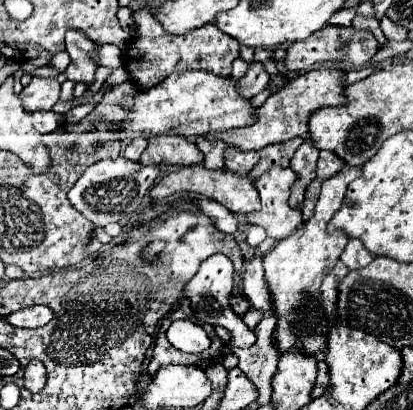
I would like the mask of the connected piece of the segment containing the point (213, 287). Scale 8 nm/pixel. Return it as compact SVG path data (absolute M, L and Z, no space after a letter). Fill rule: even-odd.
M226 255L208 257L200 265L200 271L190 279L190 283L186 283L184 293L190 299L198 319L202 319L203 322L212 326L221 326L230 331L232 339L227 346L230 346L231 349L234 347L249 348L255 343L255 333L248 329L244 321L228 305L228 297L232 293L232 261ZM250 344L251 346L249 346Z

